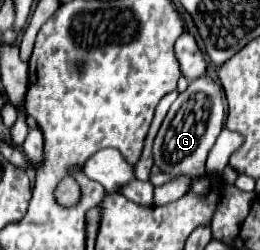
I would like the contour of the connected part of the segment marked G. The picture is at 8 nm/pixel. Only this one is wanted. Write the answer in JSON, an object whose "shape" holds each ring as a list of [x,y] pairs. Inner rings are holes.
{"shape":[[[203,75],[189,83],[189,87],[179,93],[171,105],[157,137],[153,143],[155,165],[169,175],[183,173],[187,177],[197,177],[205,173],[205,159],[215,145],[225,123],[225,105],[223,105],[223,87],[217,79]]]}

